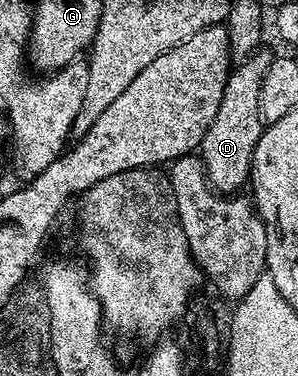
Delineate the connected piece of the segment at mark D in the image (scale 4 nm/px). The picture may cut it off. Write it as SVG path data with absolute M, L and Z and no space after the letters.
M259 49L248 59L232 66L227 76L225 93L221 93L221 105L217 105L217 117L213 117L213 125L200 141L197 154L203 161L203 172L213 190L228 197L248 186L251 177L251 162L257 149L257 141L263 136L265 126L261 117L261 81L269 69L272 52Z

